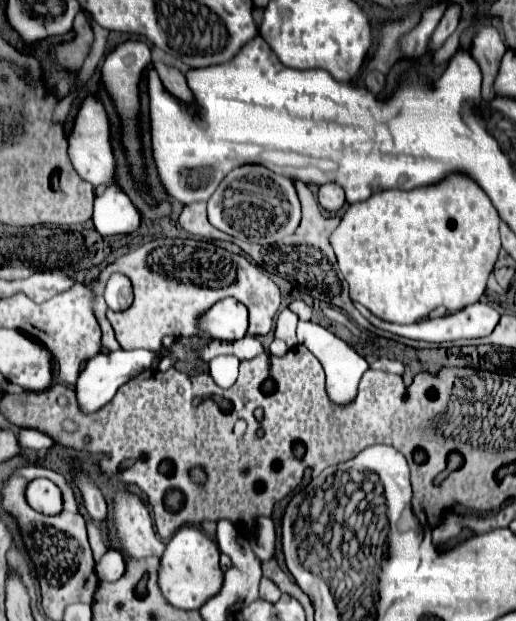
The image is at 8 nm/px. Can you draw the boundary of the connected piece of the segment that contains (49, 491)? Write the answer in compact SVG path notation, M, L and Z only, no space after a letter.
M38 478L29 482L25 497L27 503L43 515L57 515L61 511L61 491L48 479Z

